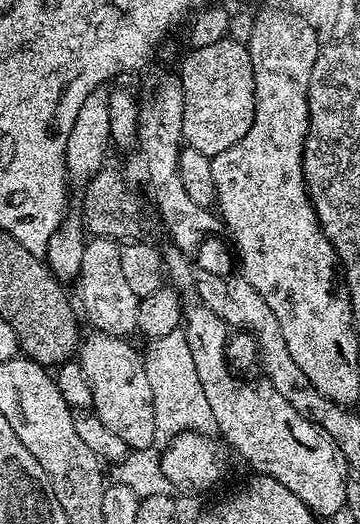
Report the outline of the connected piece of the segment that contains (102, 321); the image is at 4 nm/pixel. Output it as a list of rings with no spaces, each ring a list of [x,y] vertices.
[[[90,237],[83,248],[82,266],[75,279],[75,285],[81,293],[80,309],[83,311],[84,321],[86,318],[93,325],[90,327],[94,331],[128,339],[129,333],[137,330],[142,299],[135,296],[125,278],[119,260],[121,248],[122,243],[115,241],[114,238]]]

